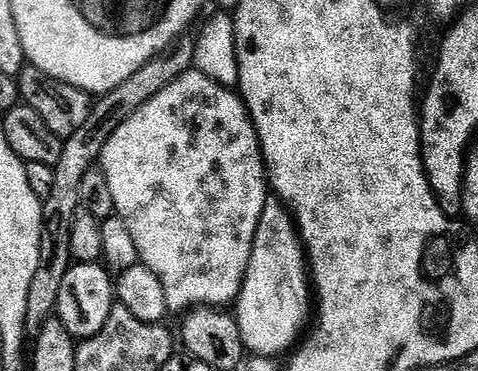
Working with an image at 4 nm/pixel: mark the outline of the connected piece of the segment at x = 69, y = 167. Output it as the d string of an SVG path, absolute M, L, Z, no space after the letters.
M194 30L183 32L173 44L169 44L164 51L151 58L144 67L136 70L136 74L132 74L132 78L128 78L128 82L120 82L120 86L116 86L116 90L97 97L96 103L91 107L88 122L84 122L84 126L80 126L80 130L76 130L76 134L65 137L62 153L60 154L60 162L53 165L54 182L52 184L52 194L44 201L42 206L42 219L44 221L42 245L40 246L40 262L42 265L38 267L36 278L32 278L32 287L28 293L26 331L31 337L37 338L47 322L55 319L58 310L60 286L64 282L64 274L68 274L72 263L72 222L76 218L82 203L80 186L84 182L84 174L88 174L88 170L101 161L102 151L108 142L108 138L112 138L112 134L116 134L116 130L120 125L128 122L128 118L132 118L132 114L136 114L136 110L140 110L140 106L144 106L144 102L152 102L152 98L156 98L156 94L160 94L160 90L164 90L164 86L172 86L172 82L176 82L176 78L180 78L185 72L194 68L198 35L199 33Z

